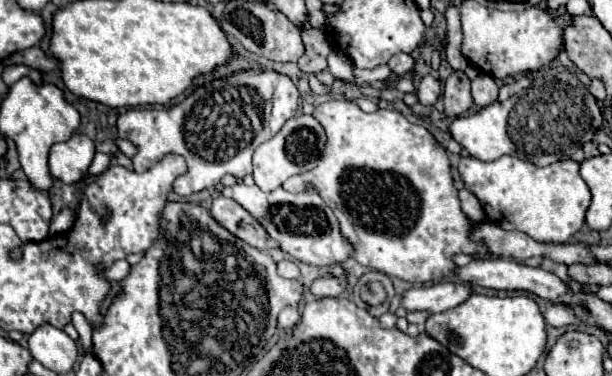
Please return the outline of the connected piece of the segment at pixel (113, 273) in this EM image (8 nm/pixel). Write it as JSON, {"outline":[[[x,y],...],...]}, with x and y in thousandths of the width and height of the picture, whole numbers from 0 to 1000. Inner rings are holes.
{"outline":[[[191,691],[191,697],[181,702],[178,713],[172,713],[172,707],[158,707],[158,718],[162,718],[162,729],[168,729],[172,739],[178,739],[181,750],[191,750],[191,745],[198,745],[201,734],[208,734],[208,723],[211,723],[211,702],[208,702],[204,691]]]}

